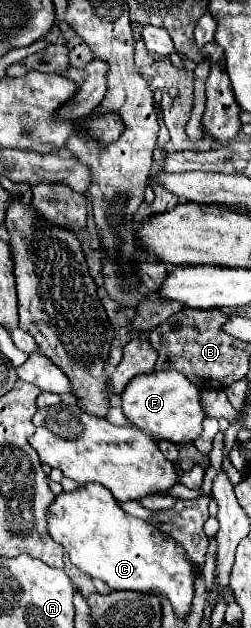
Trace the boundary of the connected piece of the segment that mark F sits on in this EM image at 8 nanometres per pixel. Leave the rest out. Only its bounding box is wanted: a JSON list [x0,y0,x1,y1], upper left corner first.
[121,370,207,444]

